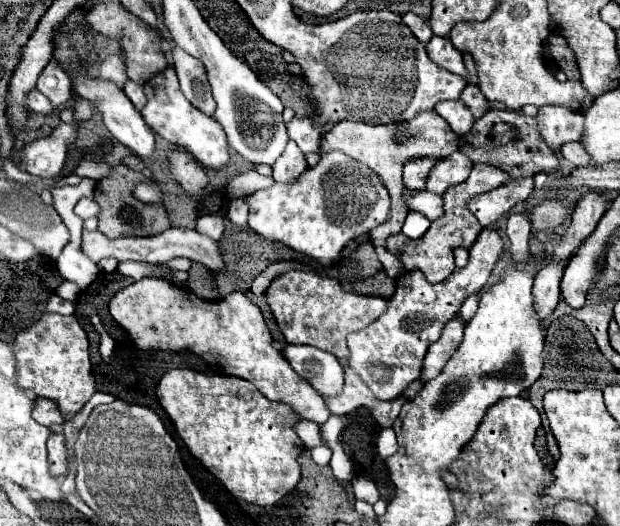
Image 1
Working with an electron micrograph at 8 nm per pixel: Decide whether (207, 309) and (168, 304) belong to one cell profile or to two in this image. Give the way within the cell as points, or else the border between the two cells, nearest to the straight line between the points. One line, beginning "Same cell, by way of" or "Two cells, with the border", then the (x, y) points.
Same cell, by way of (205, 307)

